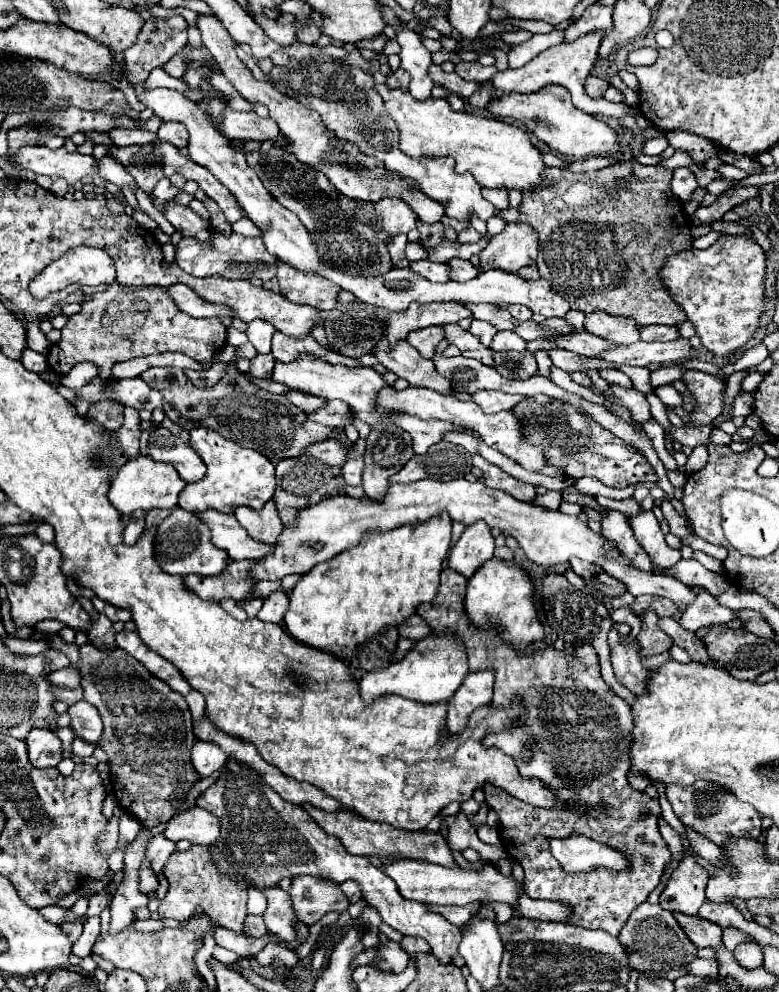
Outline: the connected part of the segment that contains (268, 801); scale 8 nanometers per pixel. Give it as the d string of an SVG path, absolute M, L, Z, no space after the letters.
M229 758L225 762L225 772L215 780L213 786L207 788L205 794L201 794L197 798L197 806L205 808L207 812L215 814L221 818L223 826L221 826L221 838L217 844L213 844L213 852L211 856L217 860L217 866L223 872L237 872L237 874L247 874L249 878L253 878L253 886L255 888L265 888L265 886L275 886L281 878L295 878L301 874L309 874L309 876L321 876L321 878L329 878L337 884L345 882L345 880L355 880L359 882L361 890L363 890L363 898L381 914L383 922L387 922L391 928L399 930L403 936L419 936L423 940L429 942L433 956L439 958L439 962L447 962L447 964L455 964L455 966L463 966L463 958L457 952L459 946L459 928L453 926L451 922L447 922L441 914L429 912L425 904L421 902L409 902L405 898L401 898L395 882L385 876L377 866L373 866L365 856L355 856L349 854L341 842L335 836L329 836L323 828L319 828L313 818L301 808L301 806L293 806L289 802L285 802L277 792L273 792L269 786L265 786L263 778L257 776L251 768L247 768L245 764Z

